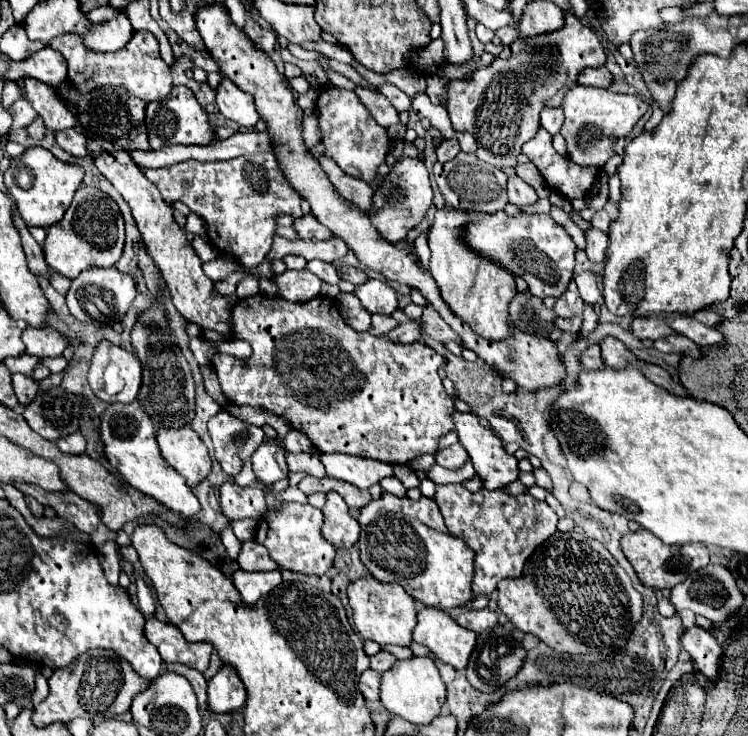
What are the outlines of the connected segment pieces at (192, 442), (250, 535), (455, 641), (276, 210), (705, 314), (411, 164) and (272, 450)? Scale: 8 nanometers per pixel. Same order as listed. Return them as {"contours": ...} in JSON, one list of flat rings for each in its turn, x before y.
{"contours":[[[187,426,179,430,159,428,157,444,165,462,187,480,187,486,193,488,209,474,211,458,207,454,205,444,191,428]],[[235,520,231,522,231,528,235,532,235,536,239,538,239,542,247,542,247,540,255,540,255,532,257,532,257,520]],[[423,608,417,612,417,626,413,640,427,646,437,660,463,670,475,648,475,632,461,628,447,612,437,608]],[[273,152,249,154,247,158,233,158,227,162,205,162,205,164,203,162,181,162,169,168,161,168,161,170,143,170,143,174,157,186,165,202,181,200,183,204,189,206,191,212,203,218,205,228,207,228,207,242,217,254,227,254,247,268,259,266,267,258,273,238,277,234,275,230,277,230,279,214,289,214,291,218,303,216,301,198,281,174]],[[697,310,697,314,687,314,687,316,693,316,693,318,697,318,699,322,709,324,709,326,715,326,715,324,721,322,721,316,719,316,715,310]],[[401,158,385,180,387,182,383,182,379,190,375,190,375,196,373,196,375,208,369,216,377,232,381,234,381,238,385,238,389,244,397,244,407,236,411,228,415,228,421,222,421,218,425,216,425,212,431,206,433,190,429,184,429,172,425,164,413,158]],[[279,438,265,440,263,446,259,446,259,450,251,456,257,480,271,484,271,482,285,478,289,474,285,458,287,458,287,454,285,454]]]}

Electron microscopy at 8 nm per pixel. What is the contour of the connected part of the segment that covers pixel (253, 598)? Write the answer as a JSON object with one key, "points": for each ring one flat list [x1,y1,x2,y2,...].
{"points":[[237,570,233,574,233,584,239,590,245,604,255,604,261,596,265,596,271,588,275,588,281,582,281,572,245,572]]}

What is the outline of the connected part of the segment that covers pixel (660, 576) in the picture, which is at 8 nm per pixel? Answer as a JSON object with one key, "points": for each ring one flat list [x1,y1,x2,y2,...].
{"points":[[637,530,637,532,627,532,621,538,621,548,627,556,627,560,633,564,639,580,649,586,649,588,673,588,675,584,683,582,687,574,703,568,709,564,709,552,703,544,685,544,685,546,667,546,663,544,655,534,647,530]]}

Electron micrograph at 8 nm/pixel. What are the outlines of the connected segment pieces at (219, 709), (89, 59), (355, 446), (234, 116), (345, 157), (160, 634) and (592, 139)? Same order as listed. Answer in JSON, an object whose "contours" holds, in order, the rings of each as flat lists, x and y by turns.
{"contours":[[[223,666,207,684,207,710,215,716,241,710,245,704,245,686,237,672]],[[135,30,131,40,127,42,127,46,123,46,121,50,115,50,115,52,103,52,103,54,89,50,85,46,83,38,79,38,79,34,57,36,49,42,49,46,65,56,67,82,81,96,93,92,95,88,101,88,101,86,121,86,127,90,129,96,141,98,145,102,153,102,153,100,167,98,167,94,173,88,171,68,159,56,157,38,147,30]],[[255,294,247,300,241,300,235,304,233,308,233,318,231,318,231,332,229,334,217,334,217,332,201,332,201,336,205,340,211,340,211,342,225,342,227,338,233,338,233,340,245,340,251,344,253,348,253,354,249,358,233,358,229,354,223,354,223,352,217,352,213,356,213,370,217,372,217,378,219,378,219,384,221,384,221,390,225,394,225,398,237,406,253,406,253,408,261,408,265,412,273,412,281,418,285,418,295,430,307,434,311,438,311,442,315,444,315,448,319,452,343,452,343,454,359,454,359,456,367,456,367,458,375,458,375,460,381,460,381,462,387,462,387,464,407,464,415,458,419,458,421,454,435,454,437,452,437,444,439,444,439,438,445,436,447,432,451,432,455,426,453,422,453,398,445,392,443,388,443,382,439,378,439,368,443,366,443,356,439,356,433,348,429,346,423,346,421,342,413,342,413,344,393,344,389,342,385,336,371,336,371,334,359,334,355,332,353,328,349,328,345,324,345,320,341,318,339,314,339,308,331,302,331,298,327,296,319,296,319,298,313,298,309,302,301,302,301,304,291,304,279,296,261,296,261,294]],[[223,78,217,88,217,106,227,120,233,120,243,128,251,128,259,120,253,98,239,90,229,78]],[[331,84,323,86,319,90,319,100,315,108,325,156,331,158,345,174,359,178,371,186,377,178,379,166,385,164,385,158,389,154,391,136,387,134,387,130,375,122,367,106,359,102,359,96,345,88,337,88]],[[153,616,147,618,145,638,159,650,165,664,187,664,199,672,205,672,209,666,211,644,187,644,183,634,169,622,159,622]],[[577,84,563,98,565,122,561,128,561,136,567,146,567,160,579,166,593,166,601,170,605,162,615,156,615,144,625,138,637,120,645,114,647,104,633,94,617,94,605,88,589,88]]]}

